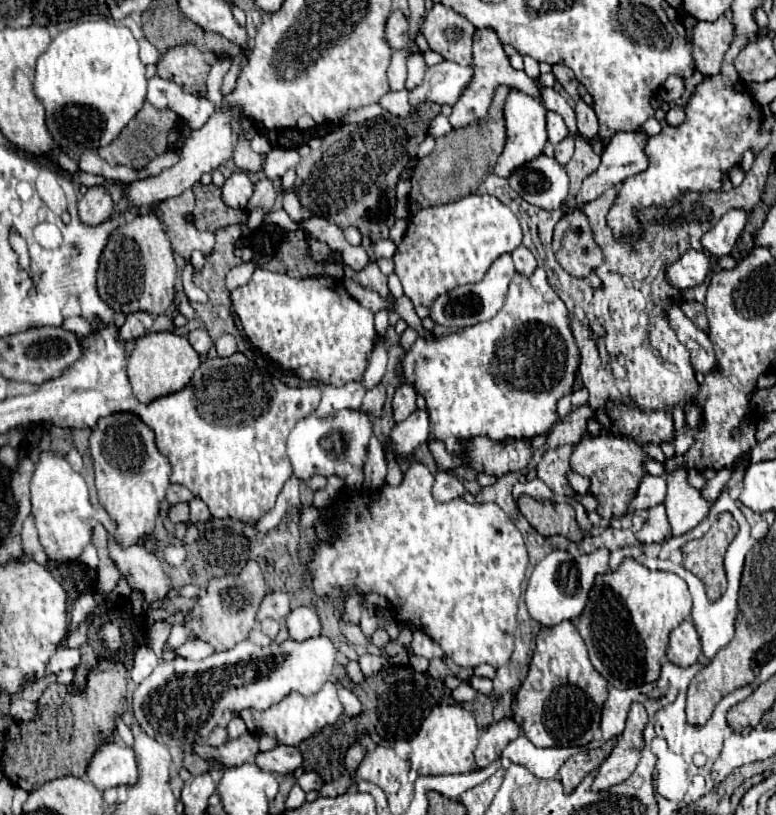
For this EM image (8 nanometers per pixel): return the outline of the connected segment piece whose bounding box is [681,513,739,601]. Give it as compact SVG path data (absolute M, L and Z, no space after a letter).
M723 513L701 539L689 541L681 549L683 567L703 581L709 601L717 601L725 591L723 583L727 583L727 579L723 569L723 557L737 531L739 525L735 523L735 519Z

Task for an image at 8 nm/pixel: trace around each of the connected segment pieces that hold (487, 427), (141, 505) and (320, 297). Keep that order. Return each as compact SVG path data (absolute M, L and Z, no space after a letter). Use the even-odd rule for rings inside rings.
M537 267L529 277L517 273L511 279L503 309L489 321L465 327L445 337L417 337L399 361L403 381L423 395L429 413L429 441L441 441L449 453L467 455L467 445L475 437L489 437L499 443L505 439L533 439L551 431L557 421L555 405L571 391L575 371L579 367L579 347L571 333L569 309L551 289L547 271ZM545 351L547 351L547 383L545 383Z
M131 413L99 419L89 437L89 445L99 503L115 523L115 541L121 547L141 543L141 539L155 531L159 505L165 499L165 491L169 487L171 467L167 457L159 453L151 429Z
M257 269L249 283L237 287L231 293L231 307L237 313L241 327L249 341L267 353L273 361L277 361L283 369L297 373L305 381L317 381L327 385L347 383L351 379L361 381L361 375L367 367L365 355L373 349L375 343L375 327L373 327L373 313L363 309L339 283L331 277L295 278L271 273L265 269Z

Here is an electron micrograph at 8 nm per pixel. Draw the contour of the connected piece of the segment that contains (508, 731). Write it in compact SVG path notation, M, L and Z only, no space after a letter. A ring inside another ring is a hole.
M503 719L499 723L489 725L479 737L479 745L475 749L475 763L479 769L491 765L503 751L503 747L521 733L521 727L513 719Z

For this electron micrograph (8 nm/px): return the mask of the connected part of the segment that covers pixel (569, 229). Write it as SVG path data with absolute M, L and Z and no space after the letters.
M577 209L567 213L555 225L553 251L559 265L573 277L593 271L603 263L603 249L595 243L587 215Z

